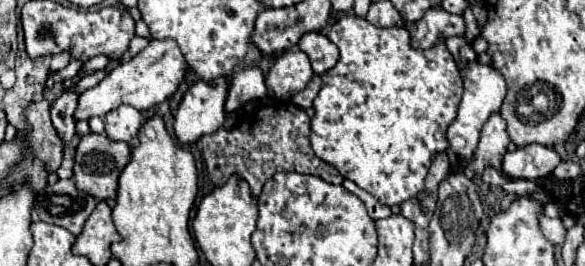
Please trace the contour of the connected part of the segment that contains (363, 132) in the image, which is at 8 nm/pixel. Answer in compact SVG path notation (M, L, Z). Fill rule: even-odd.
M343 16L341 20L337 20L329 32L331 42L337 44L339 48L339 60L337 64L327 70L321 78L323 78L323 88L317 94L313 108L315 108L315 116L311 118L311 148L315 152L317 158L321 158L323 162L335 166L345 178L353 180L359 188L367 190L369 194L373 194L381 204L385 206L393 206L393 204L401 204L409 198L413 198L415 194L419 194L425 186L425 176L429 172L429 166L435 158L435 154L443 152L447 148L447 128L449 124L455 120L457 114L457 106L459 106L459 98L463 96L463 80L459 76L457 64L453 60L453 56L449 54L445 42L429 48L429 50L415 50L409 46L409 32L403 26L395 26L395 28L377 28L371 22L363 20L363 18L355 18L355 16Z

